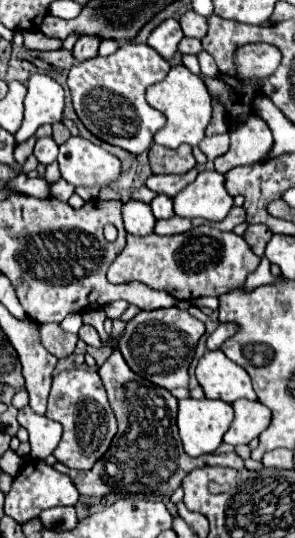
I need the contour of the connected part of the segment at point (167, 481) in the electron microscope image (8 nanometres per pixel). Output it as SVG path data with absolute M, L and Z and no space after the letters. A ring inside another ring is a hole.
M118 350L112 352L112 356L104 362L98 374L102 378L102 384L108 392L108 400L116 414L118 434L116 434L116 440L112 440L112 448L104 454L102 460L96 462L92 470L80 472L80 470L64 468L64 464L60 464L58 472L70 476L80 496L104 498L108 492L116 492L122 496L138 494L138 492L170 496L182 484L182 478L194 468L202 468L202 466L244 468L242 458L238 458L234 452L204 454L198 458L188 456L182 448L182 440L176 428L178 400L168 390L154 386L142 376L136 376L128 368L128 364L124 362Z

